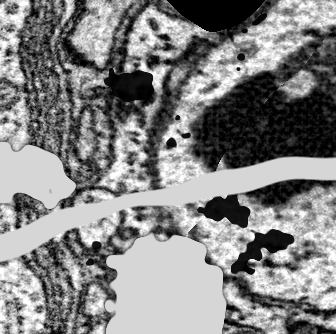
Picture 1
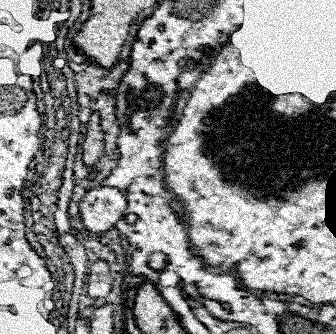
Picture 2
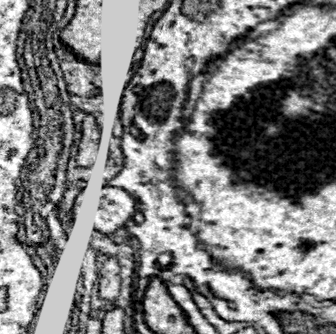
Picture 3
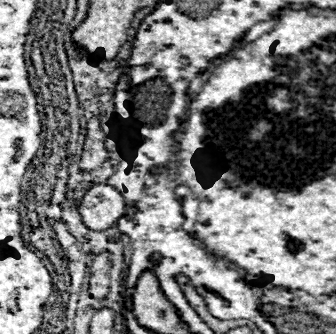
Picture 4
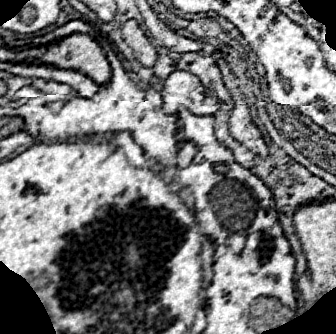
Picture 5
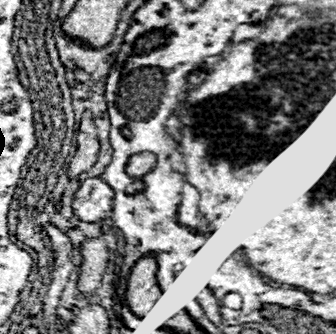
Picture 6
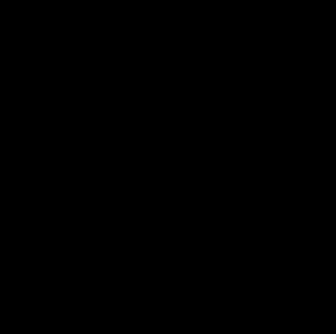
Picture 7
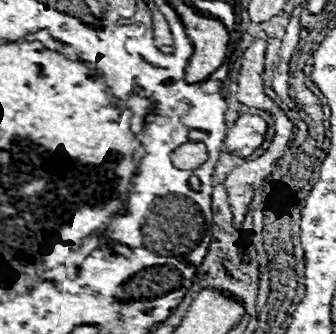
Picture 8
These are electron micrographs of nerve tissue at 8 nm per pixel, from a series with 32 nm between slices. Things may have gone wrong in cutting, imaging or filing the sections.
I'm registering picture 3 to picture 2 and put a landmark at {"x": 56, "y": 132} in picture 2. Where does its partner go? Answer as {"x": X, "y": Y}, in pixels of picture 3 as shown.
{"x": 49, "y": 131}

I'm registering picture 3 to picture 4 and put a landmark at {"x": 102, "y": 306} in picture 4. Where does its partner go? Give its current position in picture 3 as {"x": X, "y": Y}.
{"x": 113, "y": 308}

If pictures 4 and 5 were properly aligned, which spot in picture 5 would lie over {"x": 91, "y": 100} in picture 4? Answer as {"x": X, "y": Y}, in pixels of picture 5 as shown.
{"x": 280, "y": 166}

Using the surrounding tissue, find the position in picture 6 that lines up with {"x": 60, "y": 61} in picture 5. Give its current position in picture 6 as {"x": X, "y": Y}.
{"x": 182, "y": 319}

